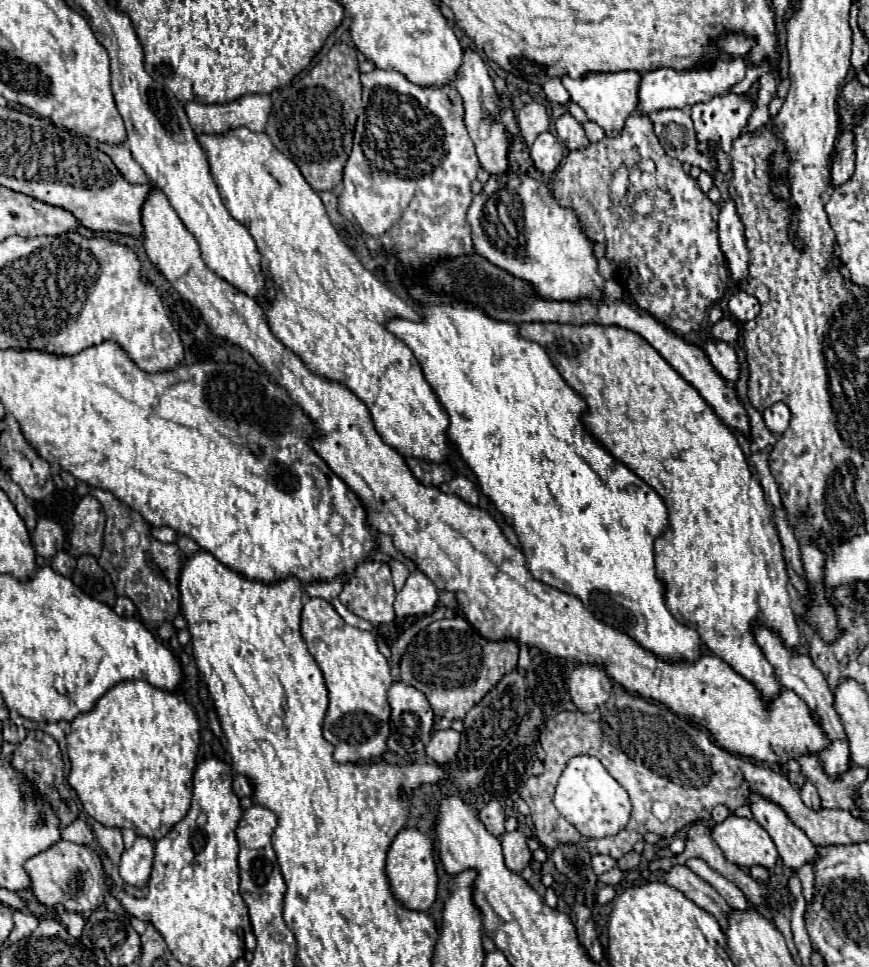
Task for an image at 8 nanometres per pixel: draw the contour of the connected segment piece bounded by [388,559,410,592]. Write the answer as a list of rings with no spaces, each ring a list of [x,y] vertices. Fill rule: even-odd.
[[[391,559],[388,563],[392,572],[393,584],[395,591],[398,592],[402,589],[408,578],[410,572],[408,568],[401,562],[395,559]]]

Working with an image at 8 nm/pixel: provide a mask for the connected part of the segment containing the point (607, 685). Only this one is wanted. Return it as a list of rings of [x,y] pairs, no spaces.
[[[582,663],[572,671],[568,687],[576,707],[580,711],[590,711],[608,699],[612,691],[612,679],[602,665]]]

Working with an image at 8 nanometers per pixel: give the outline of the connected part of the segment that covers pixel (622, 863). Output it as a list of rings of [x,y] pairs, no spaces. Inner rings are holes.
[[[630,851],[630,853],[626,853],[622,859],[618,859],[618,867],[620,867],[622,871],[634,869],[638,863],[640,863],[640,853],[636,853],[636,851]]]

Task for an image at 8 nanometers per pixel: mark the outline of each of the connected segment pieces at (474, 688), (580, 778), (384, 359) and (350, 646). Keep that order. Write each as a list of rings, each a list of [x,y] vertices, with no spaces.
[[[440,619],[420,631],[400,661],[400,677],[422,691],[438,717],[464,719],[466,713],[518,663],[516,641],[488,641],[466,619]]]
[[[578,755],[568,763],[566,771],[558,781],[554,805],[560,811],[560,815],[570,825],[574,825],[576,831],[586,839],[618,835],[628,825],[632,811],[632,803],[626,789],[622,789],[620,783],[606,773],[598,759],[588,755]]]
[[[236,127],[226,133],[198,133],[198,143],[208,157],[210,173],[218,185],[226,209],[250,231],[262,257],[260,267],[266,277],[270,271],[270,279],[274,279],[276,297],[266,309],[266,321],[274,337],[304,359],[312,373],[348,387],[360,401],[364,401],[384,443],[402,455],[424,457],[434,463],[446,461],[448,417],[420,373],[414,353],[384,327],[392,317],[420,321],[418,311],[392,293],[374,273],[362,267],[354,251],[330,223],[318,193],[310,189],[294,161],[278,151],[266,133],[252,133],[246,127]]]
[[[308,599],[304,603],[300,627],[308,651],[316,659],[328,687],[330,705],[324,719],[324,737],[336,747],[334,759],[348,763],[382,755],[386,751],[386,729],[390,729],[386,691],[392,685],[392,677],[388,661],[378,651],[376,637],[370,631],[360,631],[344,623],[324,599]]]

